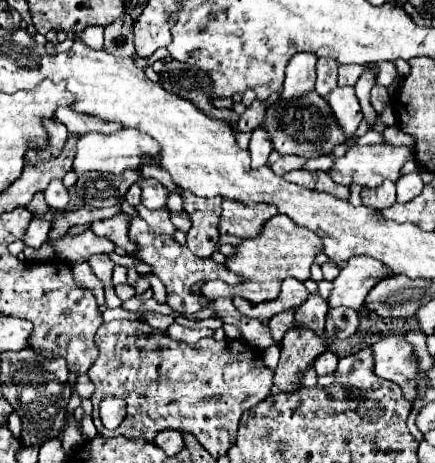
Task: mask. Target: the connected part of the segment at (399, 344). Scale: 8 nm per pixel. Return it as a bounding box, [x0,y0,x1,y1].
[371,334,419,400]

